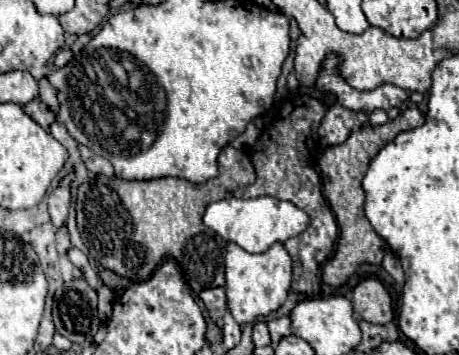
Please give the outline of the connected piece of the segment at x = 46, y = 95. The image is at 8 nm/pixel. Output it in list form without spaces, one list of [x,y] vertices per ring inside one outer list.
[[[42,77],[40,79],[40,99],[48,105],[48,107],[52,107],[54,111],[58,109],[58,99],[56,99],[56,91],[54,91],[54,87],[50,85],[50,81],[48,81],[48,77]]]

